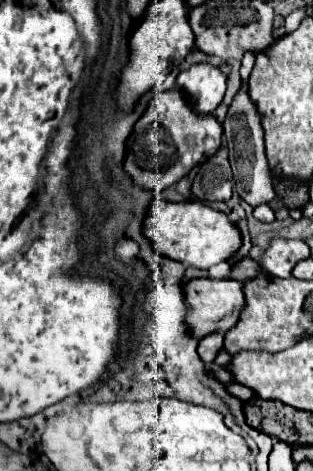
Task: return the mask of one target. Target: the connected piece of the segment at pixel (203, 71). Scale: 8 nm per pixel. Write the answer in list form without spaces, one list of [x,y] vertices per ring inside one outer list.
[[[194,64],[182,70],[176,84],[190,98],[192,110],[200,116],[214,114],[226,92],[226,76],[220,68],[210,64]]]

